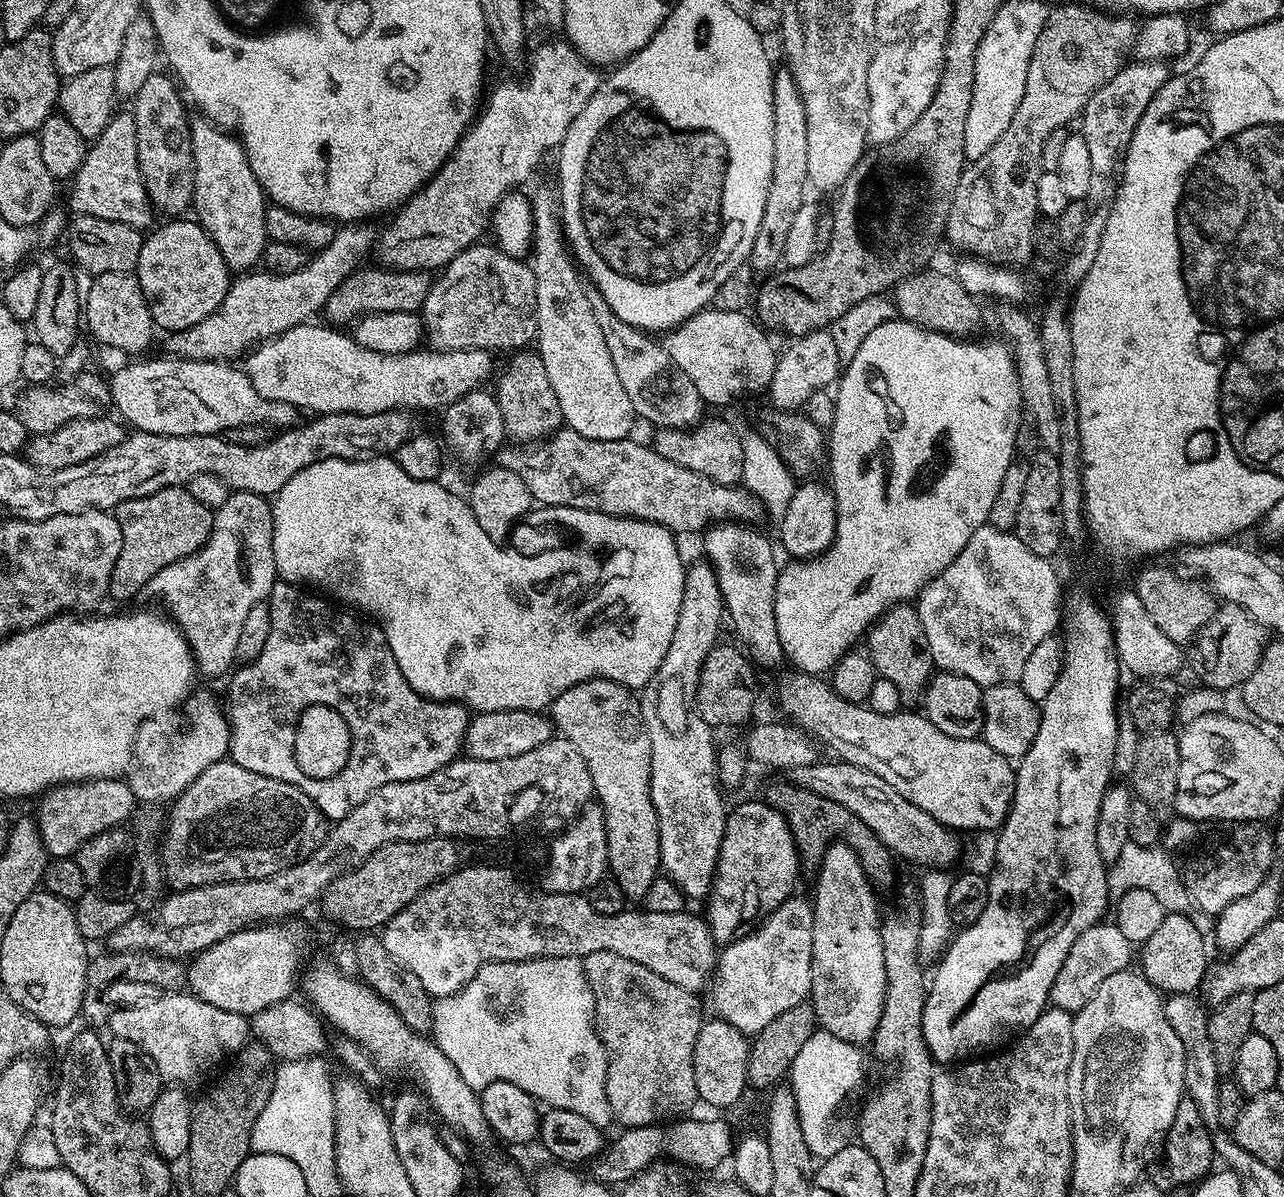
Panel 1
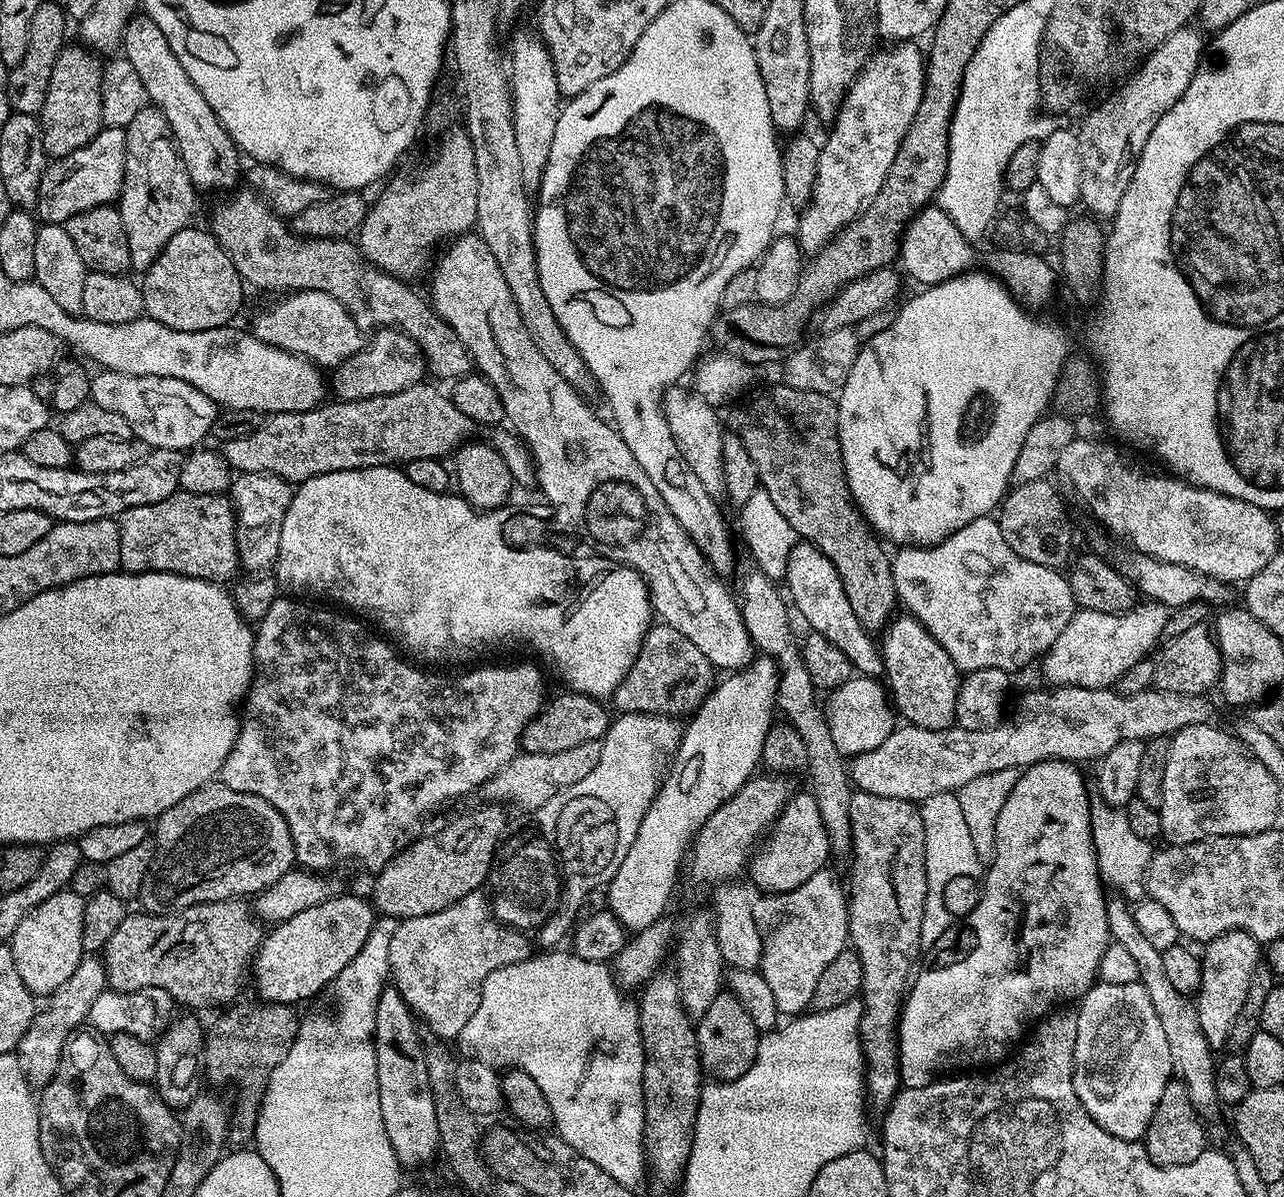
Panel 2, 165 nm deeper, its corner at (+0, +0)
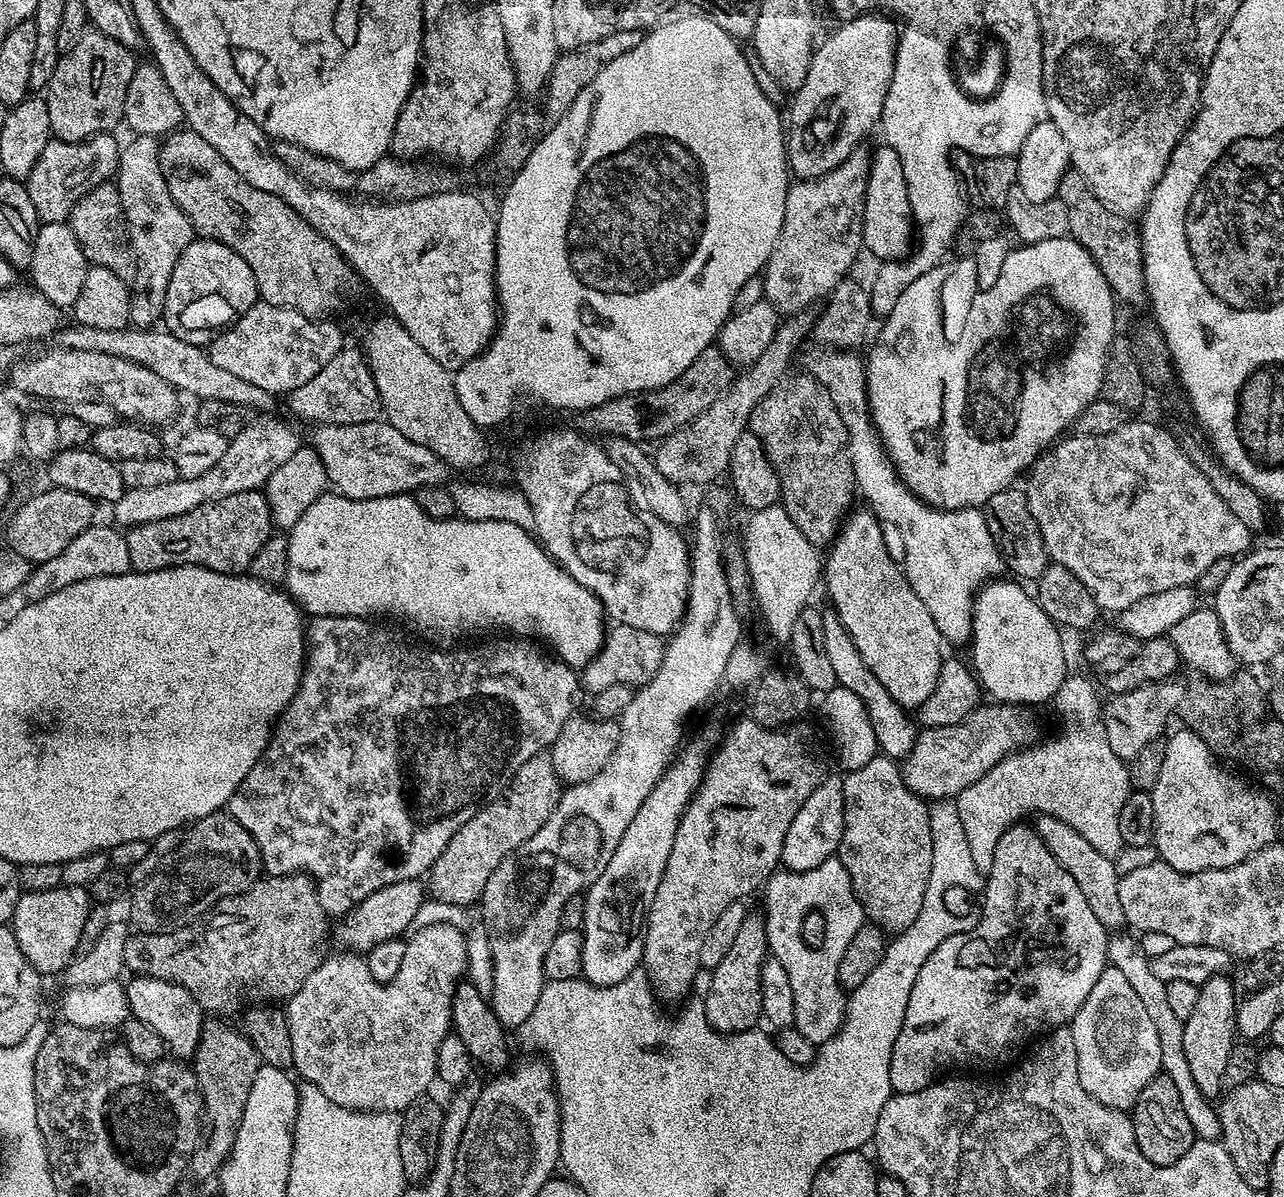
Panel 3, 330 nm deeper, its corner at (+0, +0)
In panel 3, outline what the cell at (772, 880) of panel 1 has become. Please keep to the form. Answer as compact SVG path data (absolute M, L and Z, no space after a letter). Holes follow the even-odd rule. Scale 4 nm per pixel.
M829 774L816 787L814 794L802 802L802 810L794 814L790 830L786 830L786 842L782 842L780 863L787 871L805 872L822 866L822 862L833 859L839 853L844 833L844 776Z

